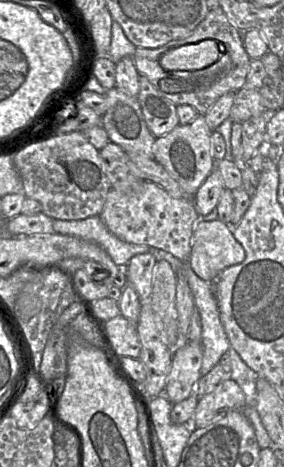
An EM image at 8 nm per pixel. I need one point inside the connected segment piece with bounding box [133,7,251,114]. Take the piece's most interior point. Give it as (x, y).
(200, 89)

